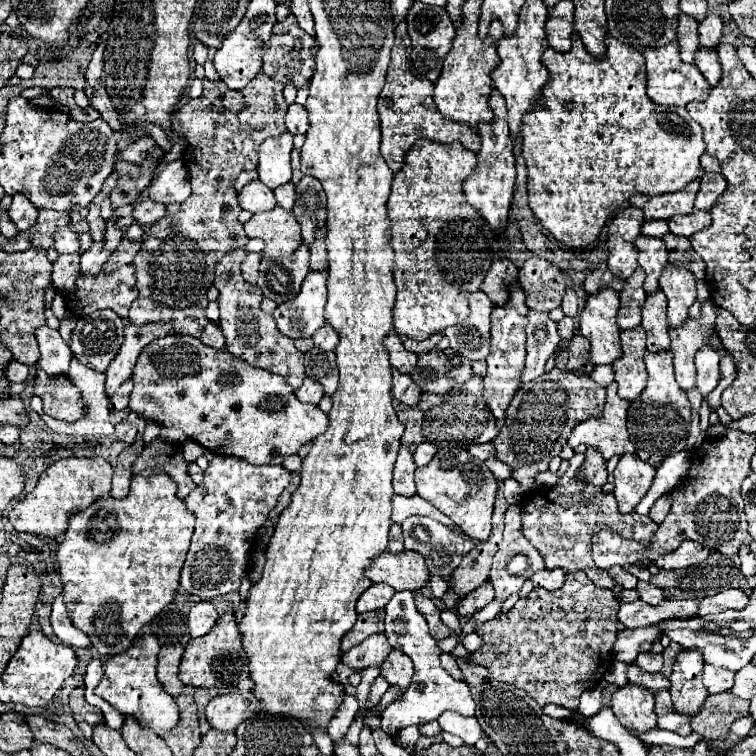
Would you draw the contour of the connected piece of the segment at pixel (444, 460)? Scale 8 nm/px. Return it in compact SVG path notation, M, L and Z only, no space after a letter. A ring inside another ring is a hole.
M460 446L440 448L426 466L416 470L416 488L424 500L432 502L440 512L450 516L452 522L460 526L466 536L478 542L488 540L498 484L488 466L478 458L470 456L466 448Z

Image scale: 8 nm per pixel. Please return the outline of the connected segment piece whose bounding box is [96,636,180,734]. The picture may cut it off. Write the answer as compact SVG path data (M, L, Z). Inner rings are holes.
M140 636L124 654L110 656L104 664L104 676L96 686L96 694L112 704L122 716L136 718L142 728L148 728L156 734L166 734L178 726L180 710L176 700L166 694L164 688L160 688L160 682L156 678L158 650L160 644L154 636Z

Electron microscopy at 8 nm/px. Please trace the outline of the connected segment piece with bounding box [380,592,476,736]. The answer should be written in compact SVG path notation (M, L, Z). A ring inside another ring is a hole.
M396 592L384 608L384 612L386 612L384 634L390 642L390 646L402 650L414 662L414 676L412 676L410 688L400 696L400 700L392 702L382 714L380 726L388 736L396 736L402 728L436 720L444 710L454 710L454 712L460 712L462 716L474 716L474 708L476 708L476 702L472 700L468 684L454 680L444 668L440 668L438 654L442 650L438 648L438 642L430 636L428 622L416 610L414 596L416 596L416 592Z

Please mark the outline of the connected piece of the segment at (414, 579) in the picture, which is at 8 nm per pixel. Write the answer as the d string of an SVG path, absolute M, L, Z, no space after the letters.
M384 550L382 556L374 558L366 568L366 576L372 582L390 584L394 590L420 590L430 578L424 558L412 550L400 554Z

